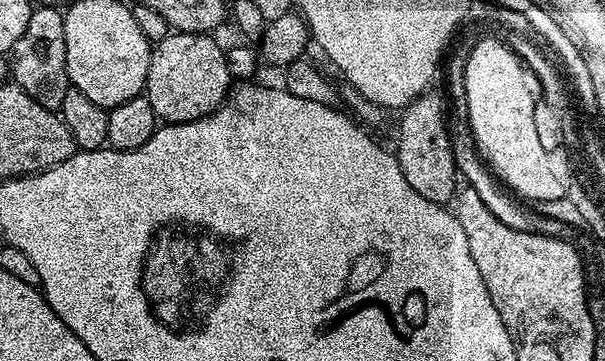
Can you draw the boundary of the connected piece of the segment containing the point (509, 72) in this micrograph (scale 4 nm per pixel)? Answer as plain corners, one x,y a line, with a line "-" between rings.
481,40
474,48
468,49
468,54
465,67
467,110
469,111
467,127
470,128
468,131
479,149
484,163
510,193
516,194
518,197
526,196
526,198
521,197
526,201
564,201
565,196
559,183
559,174
546,160
542,129
539,127
539,117
537,118
537,95
541,92
541,84
537,81
536,74
501,40

